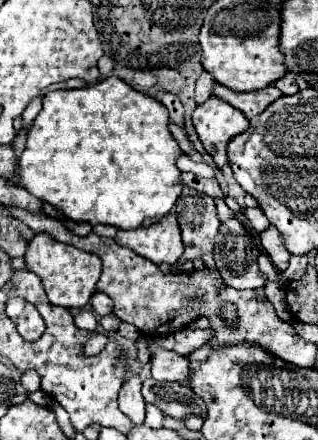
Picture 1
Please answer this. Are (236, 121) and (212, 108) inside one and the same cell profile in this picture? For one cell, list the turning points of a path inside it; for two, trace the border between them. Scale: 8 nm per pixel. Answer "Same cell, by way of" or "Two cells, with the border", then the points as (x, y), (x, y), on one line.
Same cell, by way of (233, 125), (214, 121)

